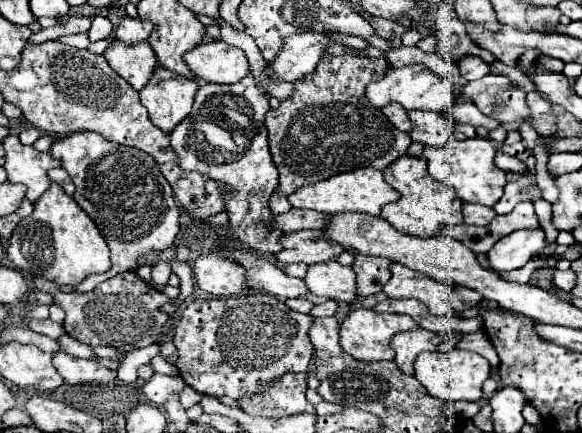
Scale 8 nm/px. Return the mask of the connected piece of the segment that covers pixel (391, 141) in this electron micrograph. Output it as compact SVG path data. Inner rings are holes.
M342 53L338 57L322 57L312 75L296 85L290 99L280 103L280 109L266 113L264 125L268 129L268 143L272 161L280 173L280 187L270 197L274 215L290 209L288 195L298 187L328 179L332 175L352 171L358 167L386 169L402 157L412 139L392 127L392 123L366 97L364 87L370 81L386 75L388 61L384 57L362 57Z

